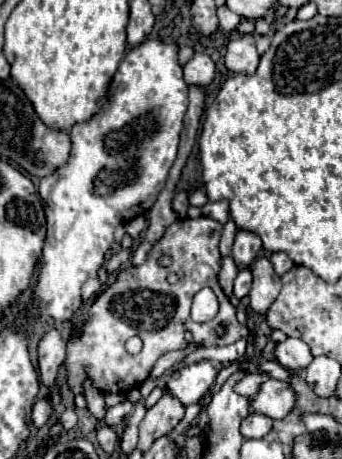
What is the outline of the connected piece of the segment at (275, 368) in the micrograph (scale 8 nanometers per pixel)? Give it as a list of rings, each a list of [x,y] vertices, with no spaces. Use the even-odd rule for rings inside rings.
[[[263,362],[259,368],[265,370],[265,372],[269,372],[269,376],[273,376],[277,380],[289,380],[293,376],[293,372],[285,370],[279,362]]]

